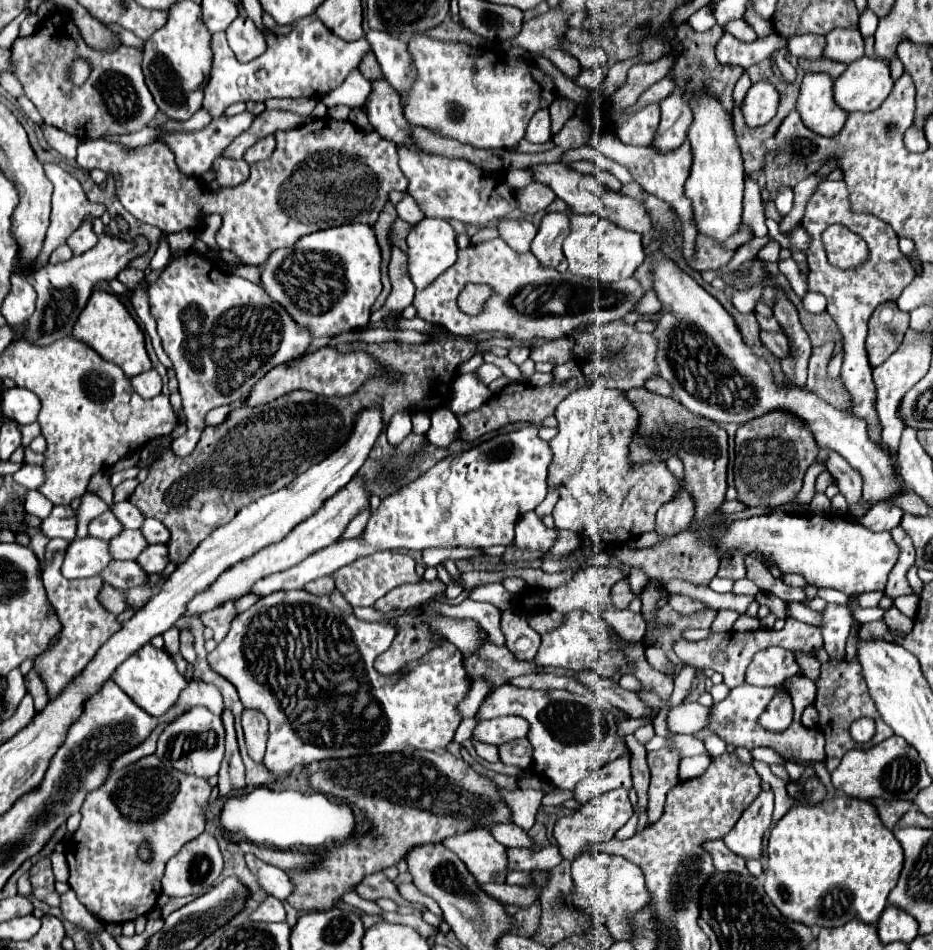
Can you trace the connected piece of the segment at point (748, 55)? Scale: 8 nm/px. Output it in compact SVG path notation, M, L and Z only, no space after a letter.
M725 32L715 48L715 54L717 54L717 60L723 64L737 64L741 68L749 68L749 66L769 58L773 52L777 52L785 46L787 46L787 38L779 36L775 32L765 38L757 38L755 42L749 42L749 44L741 42L735 36L731 36L729 32Z

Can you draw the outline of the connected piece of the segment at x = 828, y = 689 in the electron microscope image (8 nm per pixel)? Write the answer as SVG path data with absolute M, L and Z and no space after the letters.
M853 658L851 662L845 660L845 662L831 662L829 664L823 664L821 666L821 678L817 682L817 698L815 698L815 708L819 710L819 730L825 734L825 752L827 752L827 772L831 774L839 764L841 764L841 758L847 750L851 748L857 748L859 744L855 740L851 740L849 736L849 724L857 718L873 718L875 720L875 736L871 738L871 744L879 744L881 740L893 736L893 730L879 718L877 710L875 710L875 704L871 702L871 696L867 692L867 686L865 686L865 680L861 676L861 666L857 662L857 658Z

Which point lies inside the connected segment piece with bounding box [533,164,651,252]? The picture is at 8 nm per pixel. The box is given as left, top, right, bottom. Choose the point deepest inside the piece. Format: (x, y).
(581, 191)

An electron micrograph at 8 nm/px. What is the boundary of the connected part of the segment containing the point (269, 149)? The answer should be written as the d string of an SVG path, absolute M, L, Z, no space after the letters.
M267 136L267 138L259 140L255 146L251 146L251 148L245 152L243 160L245 160L247 164L267 160L267 158L273 154L273 150L275 150L275 138L273 138L273 136Z

